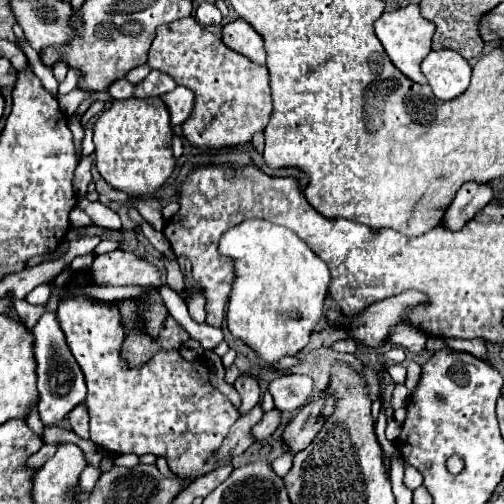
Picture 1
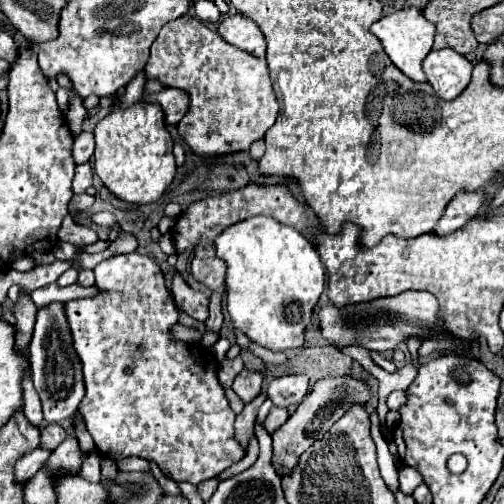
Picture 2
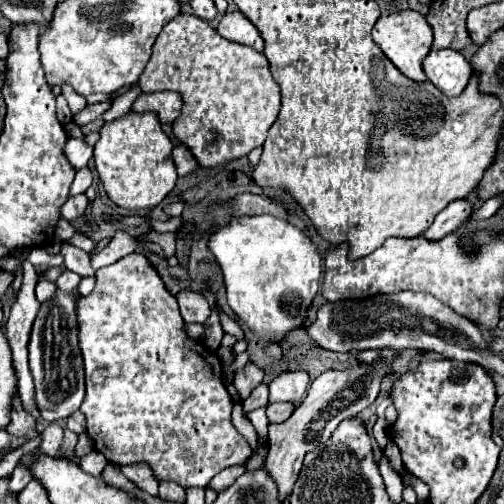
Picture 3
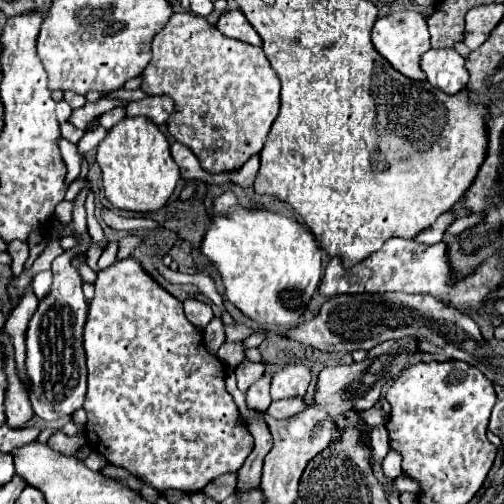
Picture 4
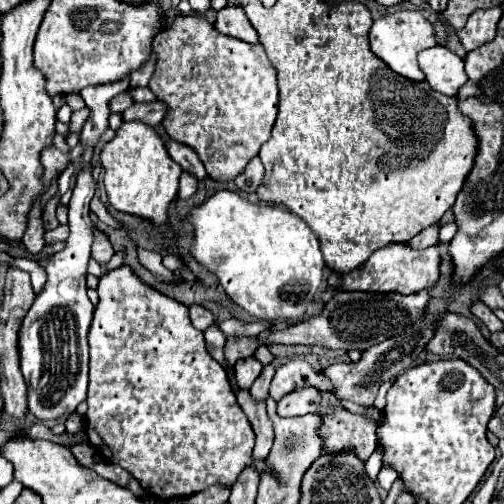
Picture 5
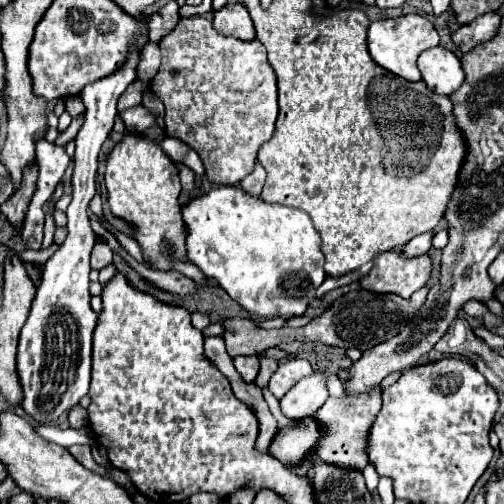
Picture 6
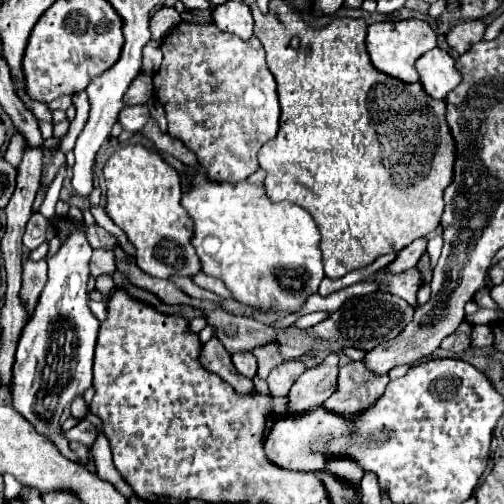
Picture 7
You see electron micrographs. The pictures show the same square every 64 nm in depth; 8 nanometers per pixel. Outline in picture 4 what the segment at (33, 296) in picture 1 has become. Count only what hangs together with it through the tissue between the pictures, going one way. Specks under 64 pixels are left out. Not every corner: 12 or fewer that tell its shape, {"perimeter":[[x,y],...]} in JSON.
{"perimeter":[[52,272],[36,274],[34,294],[44,300],[52,288]]}

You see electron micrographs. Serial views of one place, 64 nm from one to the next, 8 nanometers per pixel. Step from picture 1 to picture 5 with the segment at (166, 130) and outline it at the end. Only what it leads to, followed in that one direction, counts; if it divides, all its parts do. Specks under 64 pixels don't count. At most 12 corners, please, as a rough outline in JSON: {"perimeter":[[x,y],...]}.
{"perimeter":[[122,122],[102,148],[108,202],[168,220],[182,168],[160,134]]}

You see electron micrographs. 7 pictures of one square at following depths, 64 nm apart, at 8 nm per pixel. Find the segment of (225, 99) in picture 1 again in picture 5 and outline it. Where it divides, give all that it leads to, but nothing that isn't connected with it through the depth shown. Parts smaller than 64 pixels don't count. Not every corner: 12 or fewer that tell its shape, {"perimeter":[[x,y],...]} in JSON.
{"perimeter":[[178,14],[148,88],[220,182],[270,138],[260,44]]}

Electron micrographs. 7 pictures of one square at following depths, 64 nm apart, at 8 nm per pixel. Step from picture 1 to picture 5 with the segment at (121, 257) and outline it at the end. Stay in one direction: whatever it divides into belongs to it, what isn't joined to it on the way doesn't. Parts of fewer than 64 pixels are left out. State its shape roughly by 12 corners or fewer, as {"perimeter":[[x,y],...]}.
{"perimeter":[[106,270],[86,436],[150,496],[234,484],[254,432],[188,308]]}

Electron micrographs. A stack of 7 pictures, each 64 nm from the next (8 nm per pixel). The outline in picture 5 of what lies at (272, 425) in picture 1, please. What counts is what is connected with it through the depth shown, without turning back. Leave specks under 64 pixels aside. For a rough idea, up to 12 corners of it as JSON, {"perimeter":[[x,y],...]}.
{"perimeter":[[316,388],[292,392],[278,400],[278,416],[316,412]]}

